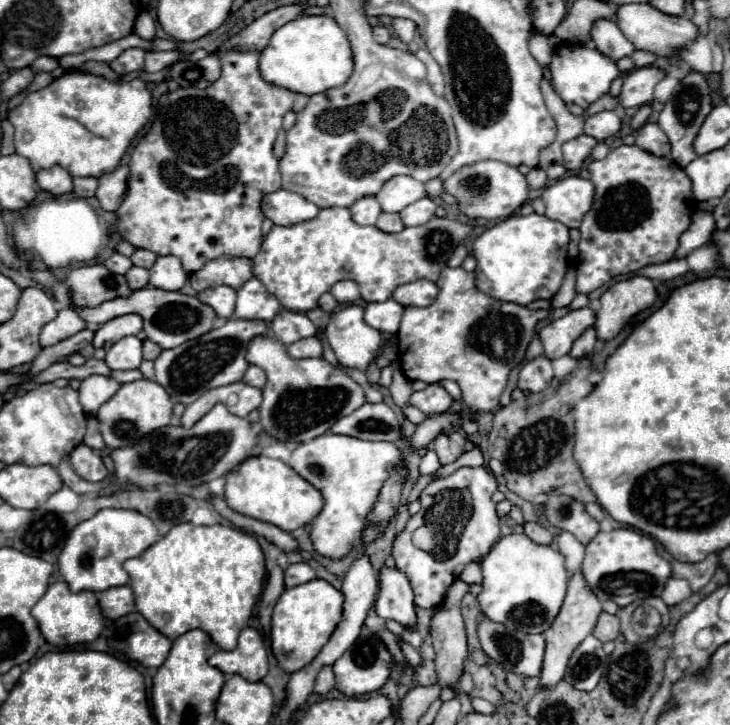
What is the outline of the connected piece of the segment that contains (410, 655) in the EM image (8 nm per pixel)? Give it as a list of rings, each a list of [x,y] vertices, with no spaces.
[[[402,643],[402,653],[404,653],[406,661],[408,661],[412,667],[418,667],[418,665],[422,663],[422,655],[420,655],[414,647],[410,647],[408,643]]]

